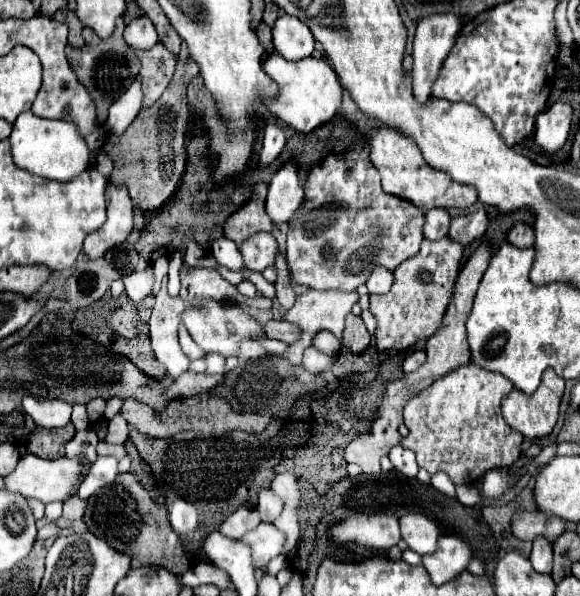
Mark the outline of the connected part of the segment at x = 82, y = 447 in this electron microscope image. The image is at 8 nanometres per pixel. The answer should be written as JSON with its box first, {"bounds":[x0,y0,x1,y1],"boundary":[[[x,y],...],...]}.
{"bounds":[66,429,98,461],"boundary":[[[84,429],[78,431],[74,435],[74,439],[70,443],[66,443],[66,455],[74,457],[74,455],[86,455],[86,459],[96,461],[96,445],[98,445],[98,435],[92,429]]]}

